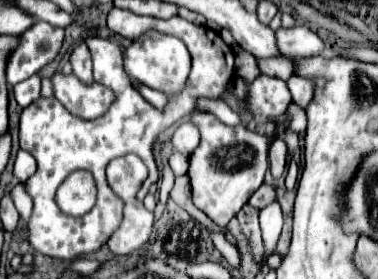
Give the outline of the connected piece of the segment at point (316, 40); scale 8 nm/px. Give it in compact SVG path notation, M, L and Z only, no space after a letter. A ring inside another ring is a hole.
M294 26L294 28L278 28L278 52L282 54L322 54L324 42L316 32L312 32L308 26Z

